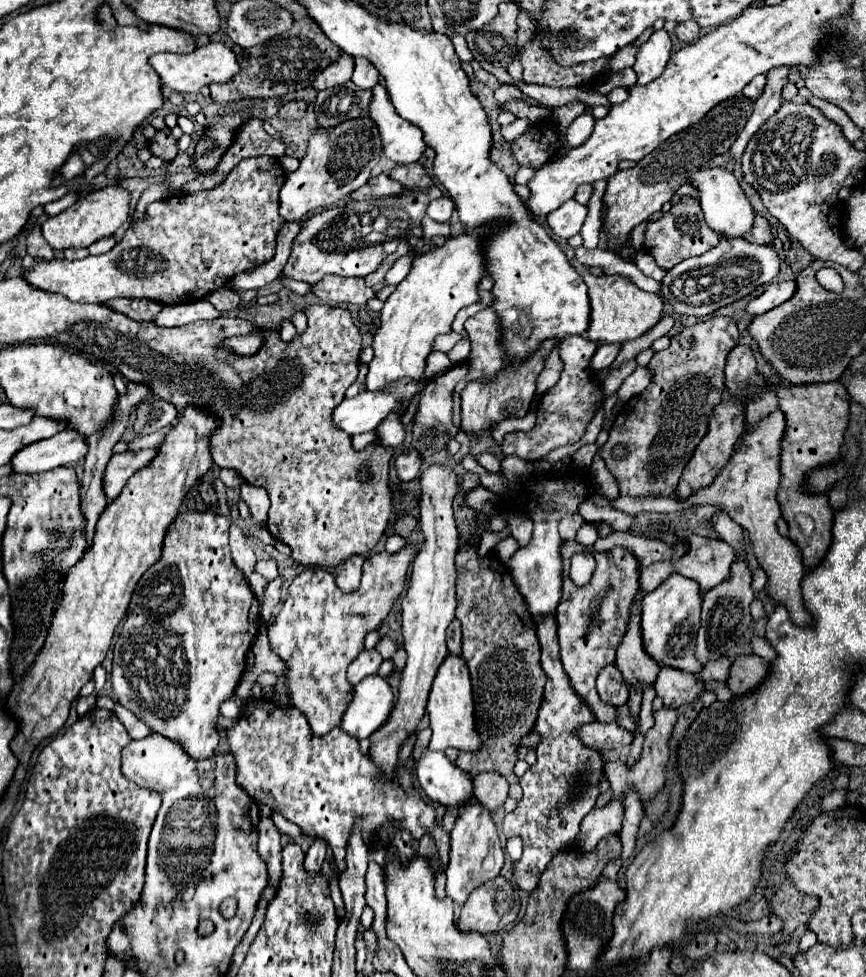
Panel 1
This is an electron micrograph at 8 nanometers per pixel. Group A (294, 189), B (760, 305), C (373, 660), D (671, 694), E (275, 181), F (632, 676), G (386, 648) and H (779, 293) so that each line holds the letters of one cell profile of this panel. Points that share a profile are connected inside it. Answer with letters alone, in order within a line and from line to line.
A
B H
C
D
E
F
G

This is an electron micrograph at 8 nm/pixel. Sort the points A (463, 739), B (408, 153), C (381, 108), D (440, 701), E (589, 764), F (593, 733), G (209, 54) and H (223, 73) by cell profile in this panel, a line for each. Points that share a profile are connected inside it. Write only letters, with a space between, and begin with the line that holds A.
A D
B C
E
F
G H

